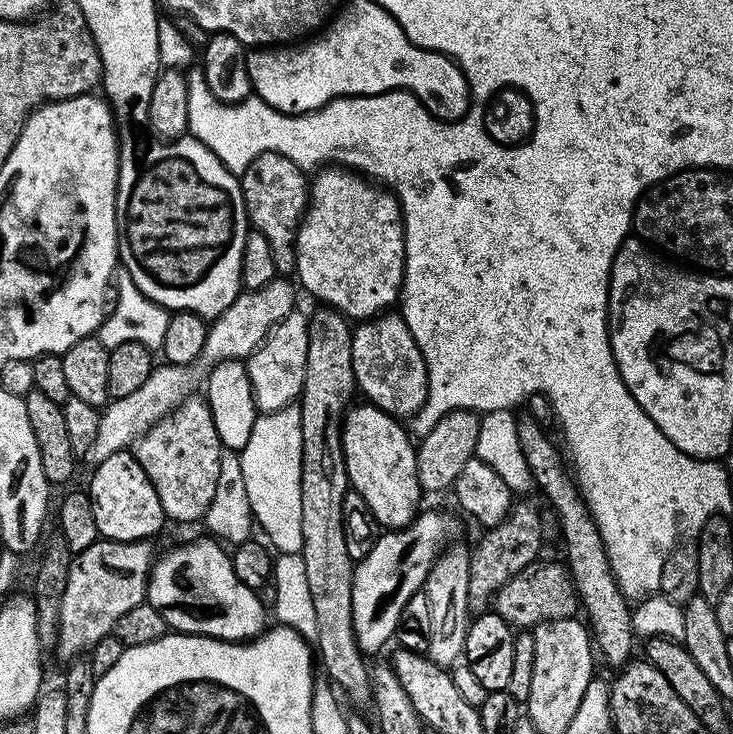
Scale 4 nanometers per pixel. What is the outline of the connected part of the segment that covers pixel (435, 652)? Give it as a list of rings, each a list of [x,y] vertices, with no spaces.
[[[452,544],[441,551],[433,564],[426,591],[430,598],[430,646],[427,657],[439,668],[451,669],[464,655],[466,634],[470,623],[468,595],[470,594],[470,548],[469,545]]]

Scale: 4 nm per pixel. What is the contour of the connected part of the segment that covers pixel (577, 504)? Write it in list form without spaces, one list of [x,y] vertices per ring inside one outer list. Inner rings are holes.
[[[518,416],[516,419],[517,444],[532,481],[540,488],[545,498],[552,503],[554,511],[560,515],[560,536],[564,539],[564,552],[568,555],[566,567],[576,586],[576,595],[582,605],[582,612],[588,615],[587,627],[594,641],[595,649],[604,655],[606,663],[612,670],[619,670],[633,659],[632,611],[626,599],[614,566],[608,561],[608,552],[604,549],[604,540],[600,537],[598,526],[594,522],[583,496],[575,485],[569,471],[562,468],[560,454],[541,426],[530,416]]]

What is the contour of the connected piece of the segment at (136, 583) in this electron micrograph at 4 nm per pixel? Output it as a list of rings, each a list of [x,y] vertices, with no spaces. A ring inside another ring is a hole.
[[[95,540],[86,550],[75,553],[70,566],[70,578],[66,578],[66,590],[62,594],[60,607],[60,625],[56,638],[55,655],[60,655],[64,662],[71,662],[91,653],[102,638],[113,635],[118,618],[134,610],[134,606],[145,603],[148,595],[148,573],[152,571],[154,555],[148,540]]]

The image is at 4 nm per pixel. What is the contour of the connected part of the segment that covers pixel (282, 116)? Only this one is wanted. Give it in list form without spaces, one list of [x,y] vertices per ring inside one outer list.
[[[192,66],[186,72],[189,93],[188,132],[198,142],[202,142],[221,162],[237,174],[244,172],[254,158],[267,152],[277,152],[288,156],[290,162],[296,164],[296,152],[292,152],[292,144],[300,144],[300,136],[308,136],[308,112],[289,114],[280,112],[255,94],[246,97],[237,104],[223,104],[214,94],[210,94],[210,86],[204,81],[204,69]]]

